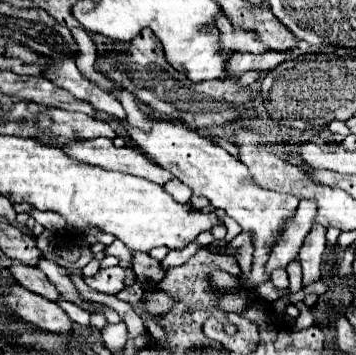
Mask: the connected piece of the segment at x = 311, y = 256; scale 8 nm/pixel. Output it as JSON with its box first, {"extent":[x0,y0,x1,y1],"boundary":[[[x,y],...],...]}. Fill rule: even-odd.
{"extent":[299,225,325,287],"boundary":[[[313,225],[299,251],[299,261],[303,265],[303,287],[321,279],[323,253],[325,253],[325,229],[321,225]]]}

